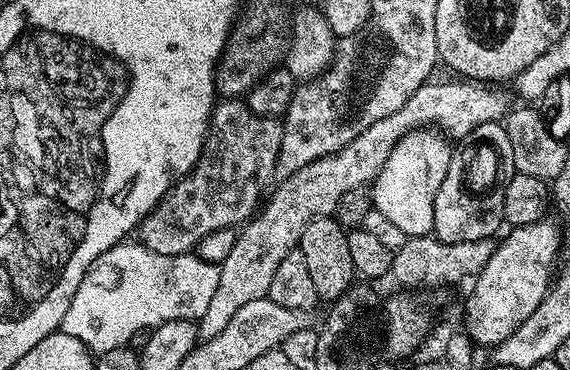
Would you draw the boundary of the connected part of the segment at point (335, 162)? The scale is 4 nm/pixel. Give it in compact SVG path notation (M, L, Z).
M477 81L434 82L423 83L412 97L408 97L408 101L404 101L401 109L384 117L384 121L376 121L372 129L360 133L360 137L344 145L344 149L328 157L320 157L300 170L287 174L283 178L286 180L278 188L273 188L274 196L270 200L267 198L261 210L235 234L232 253L224 257L218 268L220 281L216 285L216 293L212 293L212 302L208 304L208 309L204 309L201 319L222 321L222 324L228 325L240 305L267 298L276 268L284 257L288 257L290 251L301 244L302 234L311 219L333 216L344 193L357 186L373 184L384 169L384 161L388 161L392 149L396 149L396 145L408 132L437 125L439 128L447 127L442 129L451 136L454 134L455 137L461 137L469 135L472 129L476 129L476 125L499 122L507 114L506 99L497 95L493 86Z

